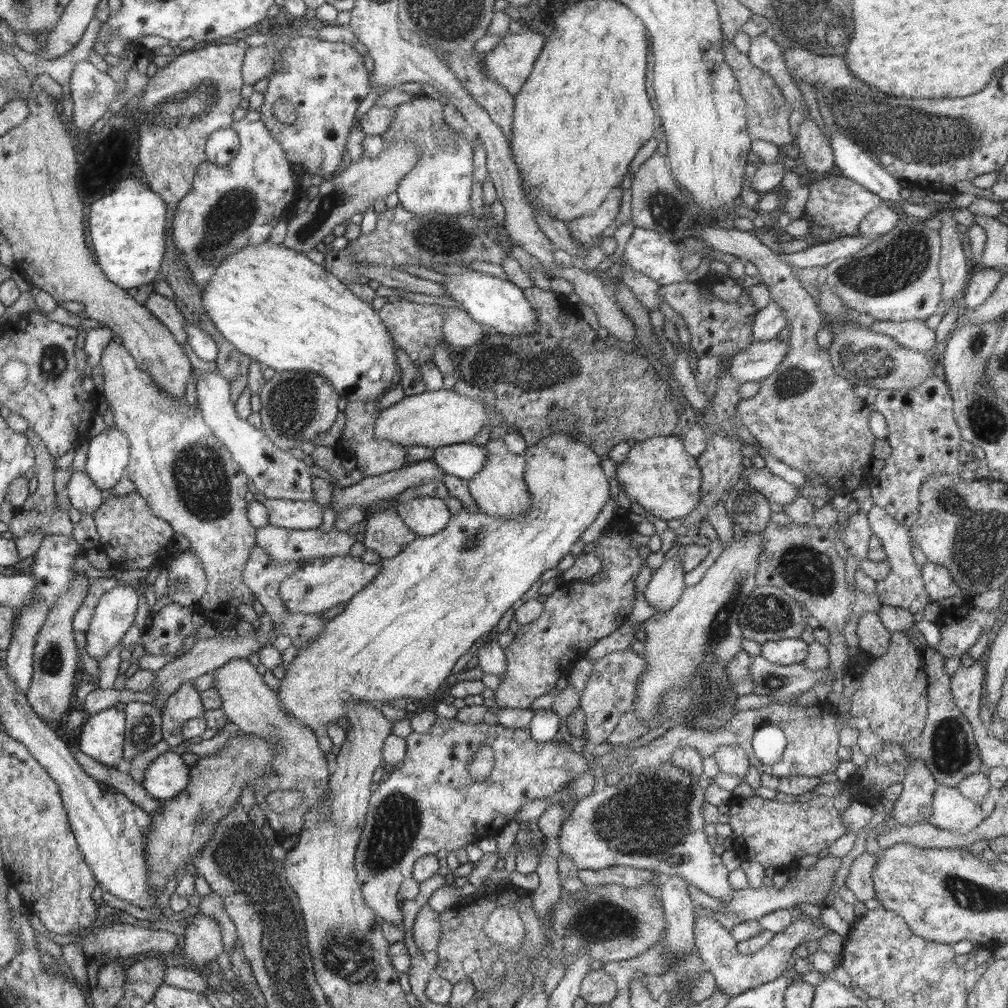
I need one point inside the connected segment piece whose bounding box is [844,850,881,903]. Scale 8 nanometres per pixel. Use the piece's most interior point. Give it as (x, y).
(859, 881)

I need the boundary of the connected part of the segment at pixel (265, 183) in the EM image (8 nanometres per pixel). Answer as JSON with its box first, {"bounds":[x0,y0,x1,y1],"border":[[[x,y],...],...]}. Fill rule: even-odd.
{"bounds":[171,110,296,288],"border":[[[247,110],[246,117],[235,121],[231,127],[239,137],[239,152],[226,166],[218,166],[216,163],[206,161],[198,166],[196,180],[189,194],[179,201],[173,212],[173,225],[171,236],[176,249],[180,251],[180,259],[190,271],[192,280],[200,287],[205,288],[209,280],[214,277],[214,271],[218,270],[220,263],[234,253],[251,244],[262,244],[272,228],[284,220],[284,214],[288,212],[288,206],[296,198],[296,188],[292,182],[292,170],[290,170],[289,156],[278,140],[274,139],[272,132],[262,120],[261,110]]]}

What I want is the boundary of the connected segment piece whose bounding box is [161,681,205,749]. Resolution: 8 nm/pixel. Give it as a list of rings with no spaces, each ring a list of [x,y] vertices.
[[[186,681],[164,703],[161,710],[161,728],[163,740],[173,749],[182,745],[182,728],[191,718],[201,717],[205,712],[201,693],[193,686],[193,681]]]

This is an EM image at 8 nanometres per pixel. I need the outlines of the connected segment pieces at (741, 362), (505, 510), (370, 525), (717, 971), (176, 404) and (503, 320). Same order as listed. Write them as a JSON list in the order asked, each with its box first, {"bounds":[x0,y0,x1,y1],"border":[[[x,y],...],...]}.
[{"bounds":[727,340,788,384],"border":[[[772,340],[754,341],[735,354],[727,368],[739,384],[760,382],[769,377],[786,356],[788,343]]]},{"bounds":[466,438,531,518],"border":[[[502,438],[490,439],[485,445],[488,451],[485,467],[466,482],[479,511],[494,518],[515,518],[527,512],[531,504],[531,494],[526,482],[527,458],[510,451]]]},{"bounds":[361,504,417,559],"border":[[[388,504],[385,509],[366,518],[364,534],[361,543],[383,559],[394,558],[417,537],[415,531],[406,526],[396,508],[388,507]]]},{"bounds":[694,906,816,996],"border":[[[696,906],[697,915],[694,921],[694,944],[699,956],[707,962],[707,970],[715,976],[717,991],[724,991],[730,996],[746,992],[756,986],[776,980],[788,967],[792,952],[802,942],[816,940],[816,925],[810,916],[794,919],[782,932],[774,933],[773,937],[754,954],[742,954],[737,949],[737,940],[730,931],[724,928],[711,913],[711,909]]]},{"bounds":[99,341,257,625],"border":[[[108,341],[99,363],[104,376],[101,396],[105,396],[108,405],[111,405],[114,427],[129,438],[132,459],[129,465],[130,481],[137,486],[136,492],[148,501],[156,516],[167,520],[175,532],[188,538],[189,549],[195,552],[206,573],[206,593],[193,607],[194,612],[206,618],[208,625],[226,621],[222,618],[239,618],[239,607],[244,604],[253,606],[256,601],[254,592],[244,581],[245,564],[249,561],[253,546],[257,544],[257,531],[246,518],[248,502],[244,498],[248,492],[248,475],[205,422],[200,407],[190,408],[185,404],[185,399],[174,399],[172,394],[161,390],[123,344]]]},{"bounds":[442,270,539,337],"border":[[[469,270],[467,273],[447,276],[447,279],[442,282],[445,286],[445,291],[449,294],[450,298],[462,304],[476,322],[485,327],[492,328],[496,330],[496,332],[507,334],[508,336],[522,337],[527,336],[527,334],[535,336],[535,332],[537,332],[537,328],[539,328],[539,322],[537,321],[539,320],[539,316],[529,299],[525,297],[524,290],[518,288],[516,284],[506,279],[486,275],[482,272],[474,272],[473,270]]]}]

